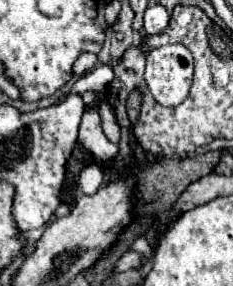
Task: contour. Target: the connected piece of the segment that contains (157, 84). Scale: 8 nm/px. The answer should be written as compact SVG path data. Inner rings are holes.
M175 43L145 53L145 81L157 103L177 107L185 101L193 81L193 55Z

